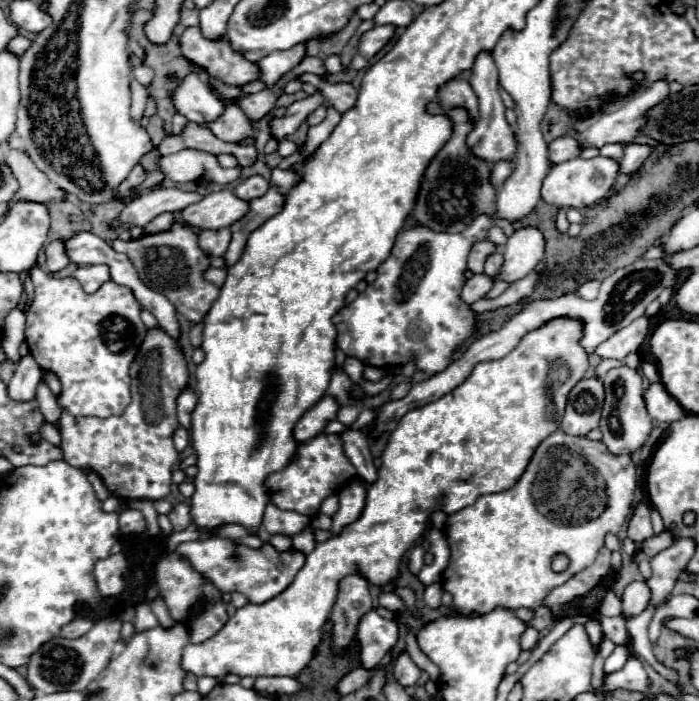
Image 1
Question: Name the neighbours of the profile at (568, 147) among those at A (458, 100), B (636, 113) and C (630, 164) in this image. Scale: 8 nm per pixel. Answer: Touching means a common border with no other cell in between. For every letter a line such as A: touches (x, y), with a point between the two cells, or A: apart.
A: apart
B: touches (578, 143)
C: apart

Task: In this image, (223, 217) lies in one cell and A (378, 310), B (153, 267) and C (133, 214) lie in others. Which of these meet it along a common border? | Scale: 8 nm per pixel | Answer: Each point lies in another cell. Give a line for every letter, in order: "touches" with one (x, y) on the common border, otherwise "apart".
A: apart
B: touches (190, 226)
C: touches (191, 204)

